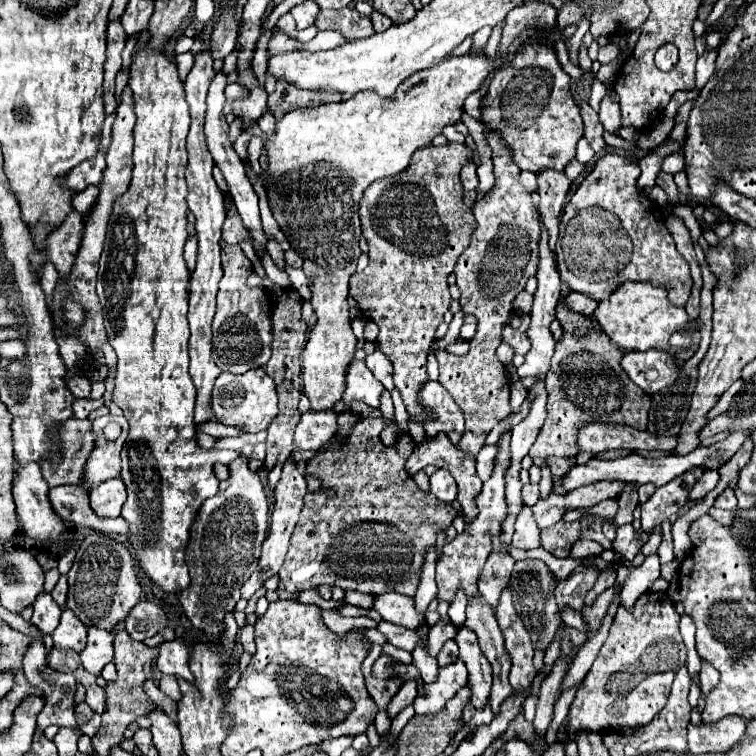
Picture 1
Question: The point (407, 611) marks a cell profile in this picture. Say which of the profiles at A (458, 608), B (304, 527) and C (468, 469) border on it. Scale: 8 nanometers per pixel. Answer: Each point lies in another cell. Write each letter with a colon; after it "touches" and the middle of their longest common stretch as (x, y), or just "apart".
A: apart
B: touches (394, 591)
C: apart

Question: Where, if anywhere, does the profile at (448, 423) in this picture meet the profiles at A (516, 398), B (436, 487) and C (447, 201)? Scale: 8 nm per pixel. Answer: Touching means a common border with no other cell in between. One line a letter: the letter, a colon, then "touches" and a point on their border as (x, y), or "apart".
A: apart
B: apart
C: touches (422, 403)

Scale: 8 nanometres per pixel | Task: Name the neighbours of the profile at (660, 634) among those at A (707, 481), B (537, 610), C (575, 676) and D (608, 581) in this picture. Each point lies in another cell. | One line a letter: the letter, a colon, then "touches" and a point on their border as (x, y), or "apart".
A: apart
B: apart
C: touches (601, 646)
D: apart

